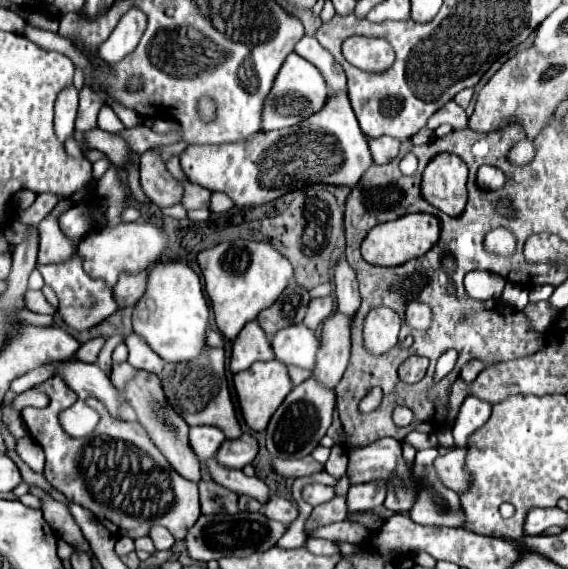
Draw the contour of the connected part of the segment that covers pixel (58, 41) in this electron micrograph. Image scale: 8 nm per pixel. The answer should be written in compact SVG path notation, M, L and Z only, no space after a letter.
M26 25L24 35L26 35L30 41L38 43L42 49L50 49L50 51L60 51L60 53L64 53L64 55L70 57L72 63L78 65L82 71L88 69L86 57L84 57L82 53L78 53L78 49L74 49L74 45L72 45L68 39L60 37L58 33L52 33L52 31L44 31L44 29L36 29L36 27L32 27L32 25Z

